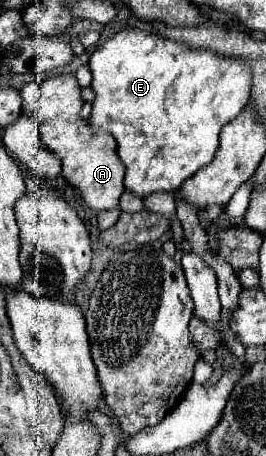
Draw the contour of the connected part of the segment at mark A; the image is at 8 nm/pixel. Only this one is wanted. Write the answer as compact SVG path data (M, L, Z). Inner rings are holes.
M73 75L49 77L41 81L41 97L31 107L31 117L41 129L45 147L63 161L63 177L71 187L81 191L87 207L93 211L111 211L119 207L119 197L125 191L125 165L117 159L117 143L113 135L89 127L89 123L79 117L81 107L81 87Z

